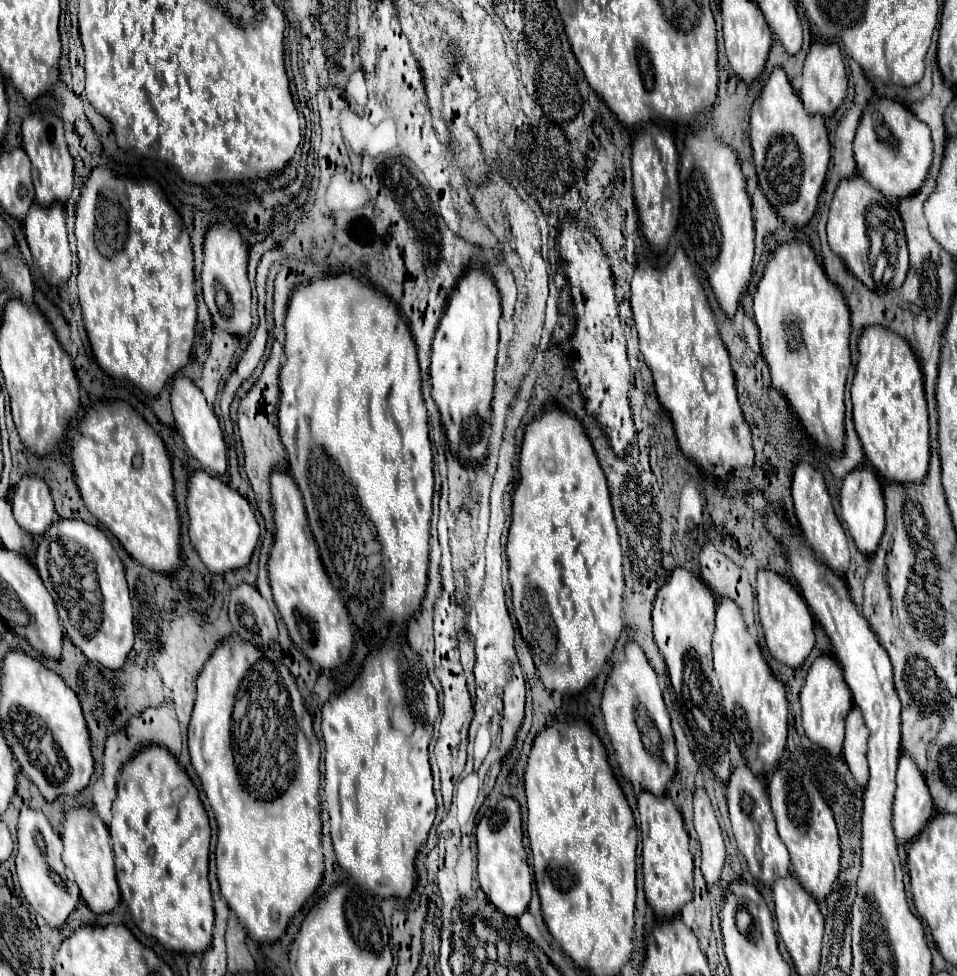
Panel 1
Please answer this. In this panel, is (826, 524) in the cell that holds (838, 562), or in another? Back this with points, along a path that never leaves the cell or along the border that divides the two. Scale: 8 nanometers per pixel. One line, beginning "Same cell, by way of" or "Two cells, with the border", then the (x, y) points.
Same cell, by way of (833, 560)

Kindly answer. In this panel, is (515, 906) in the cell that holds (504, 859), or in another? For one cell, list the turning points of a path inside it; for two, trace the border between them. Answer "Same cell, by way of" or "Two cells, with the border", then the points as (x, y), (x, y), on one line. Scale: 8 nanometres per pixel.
Same cell, by way of (516, 883)

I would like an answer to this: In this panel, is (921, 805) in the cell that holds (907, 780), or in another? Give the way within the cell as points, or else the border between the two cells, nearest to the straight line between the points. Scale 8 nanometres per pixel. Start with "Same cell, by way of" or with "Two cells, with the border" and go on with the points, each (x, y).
Same cell, by way of (921, 800)

